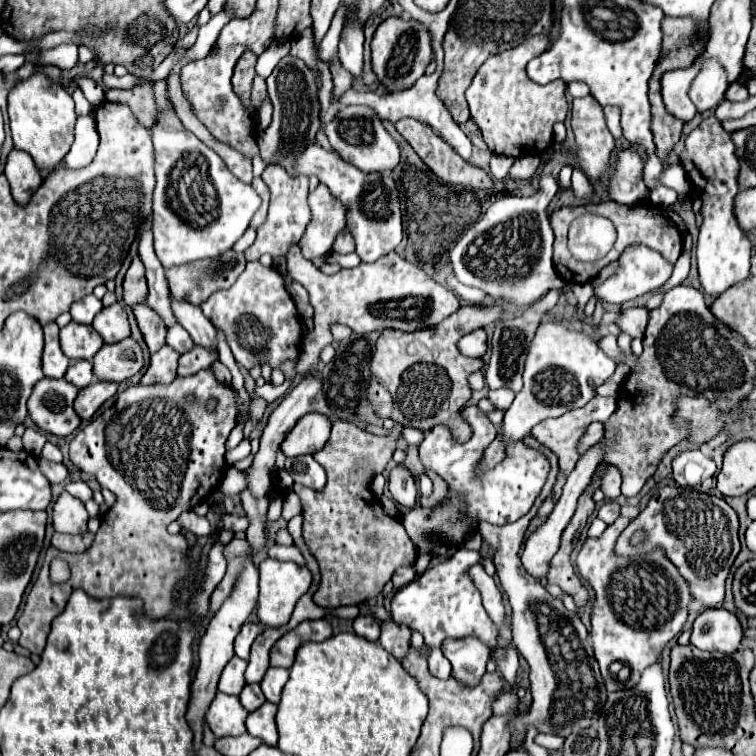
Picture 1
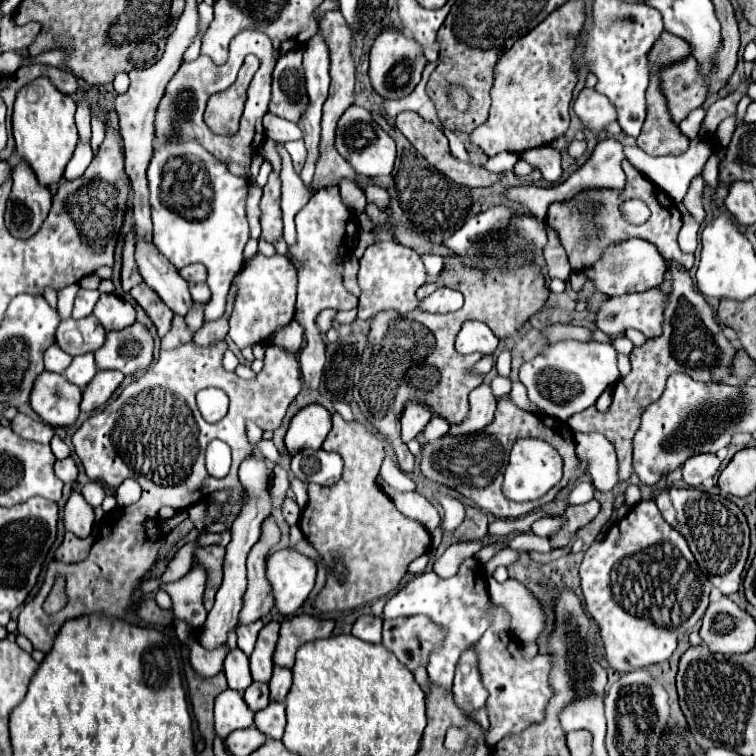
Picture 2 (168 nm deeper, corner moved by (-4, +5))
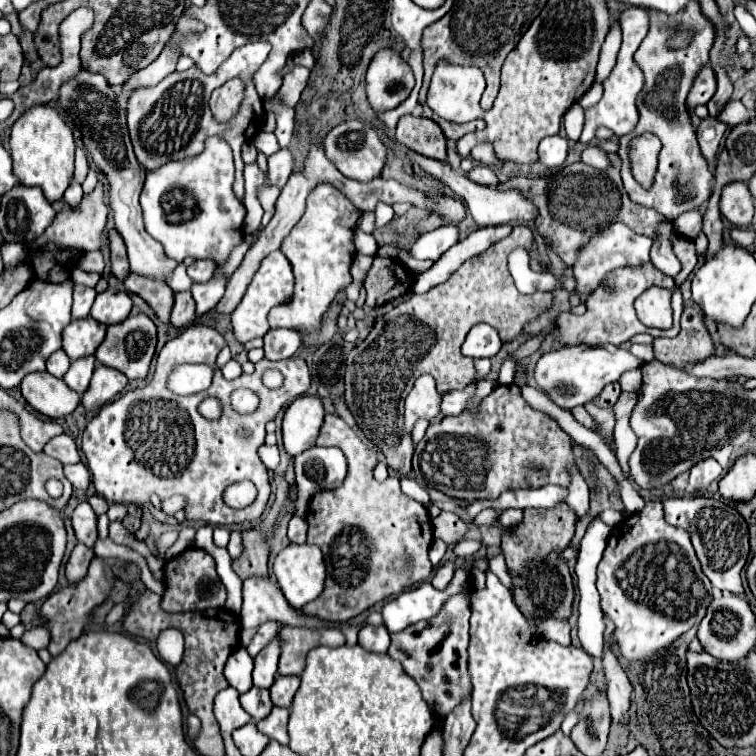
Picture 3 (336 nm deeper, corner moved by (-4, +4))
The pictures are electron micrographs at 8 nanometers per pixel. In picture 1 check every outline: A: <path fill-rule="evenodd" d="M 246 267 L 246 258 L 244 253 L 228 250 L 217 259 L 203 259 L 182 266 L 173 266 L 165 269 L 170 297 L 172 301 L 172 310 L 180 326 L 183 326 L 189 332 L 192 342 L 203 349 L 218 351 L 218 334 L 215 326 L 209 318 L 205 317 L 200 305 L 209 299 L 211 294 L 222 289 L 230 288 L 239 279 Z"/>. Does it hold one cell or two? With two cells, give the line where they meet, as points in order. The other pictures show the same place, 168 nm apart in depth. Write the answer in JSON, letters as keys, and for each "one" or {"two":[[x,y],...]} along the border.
{"A":{"two":[[171,297],[185,301],[199,306]]}}

